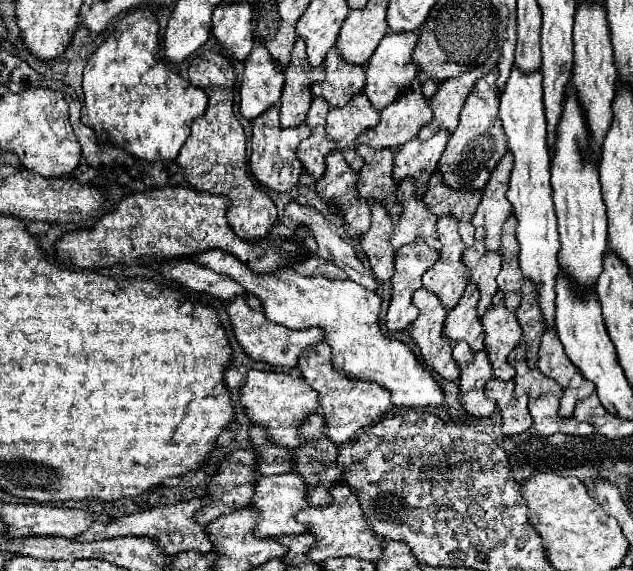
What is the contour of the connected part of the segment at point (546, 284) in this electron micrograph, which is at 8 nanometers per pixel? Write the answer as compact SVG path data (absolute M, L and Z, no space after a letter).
M514 67L506 89L500 95L500 119L504 123L504 131L508 137L508 149L514 155L514 169L510 177L508 201L512 203L512 215L516 217L516 239L520 243L518 263L522 275L536 285L538 291L538 305L544 317L546 329L556 329L556 275L560 273L558 267L558 229L556 229L556 215L552 203L552 187L550 187L550 153L546 147L546 117L542 105L542 75L540 71L534 73L520 73Z

